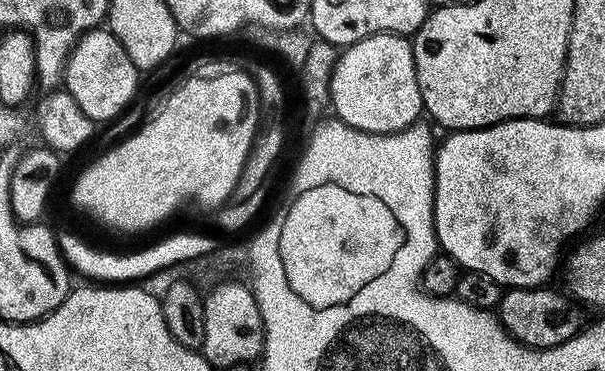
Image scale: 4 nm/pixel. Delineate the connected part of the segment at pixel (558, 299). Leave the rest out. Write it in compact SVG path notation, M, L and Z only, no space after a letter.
M552 286L507 289L500 296L500 325L527 348L553 348L574 338L585 327L586 319L580 313L581 305L563 291L560 292L555 292Z

